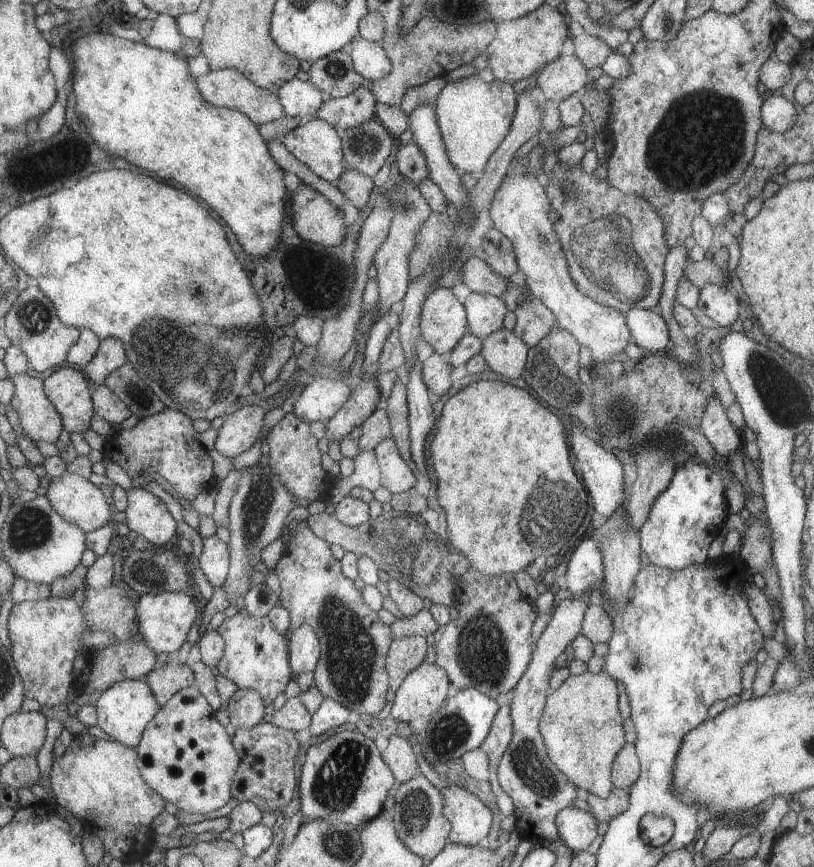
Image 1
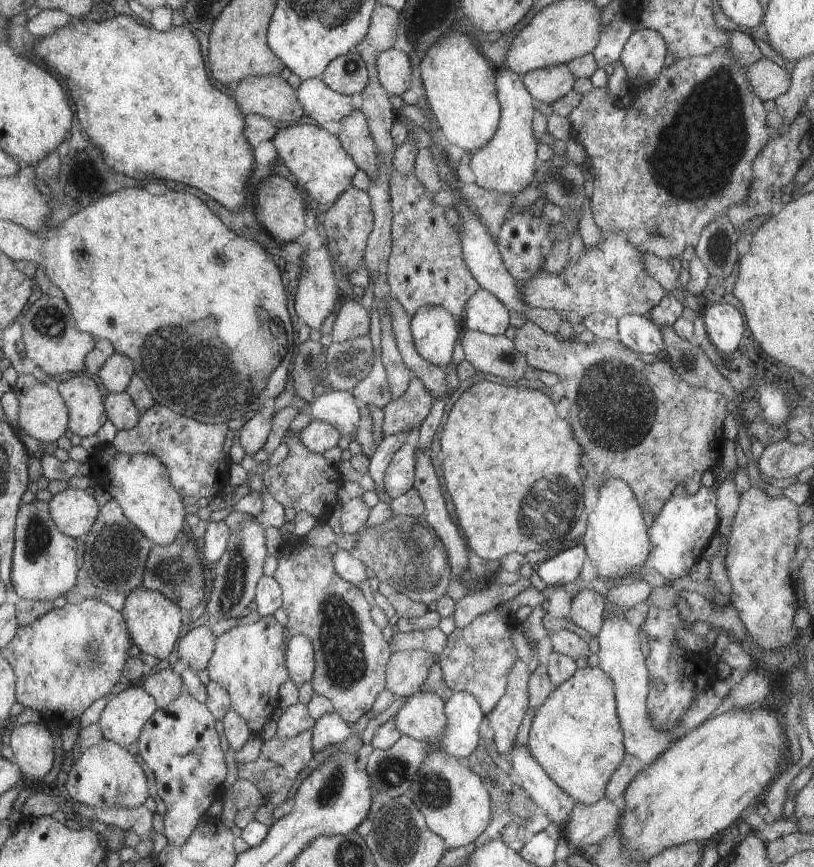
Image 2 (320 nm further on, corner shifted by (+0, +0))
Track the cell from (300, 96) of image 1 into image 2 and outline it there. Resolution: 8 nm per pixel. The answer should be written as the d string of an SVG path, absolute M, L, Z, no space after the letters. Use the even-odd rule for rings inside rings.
M322 79L303 80L297 94L306 114L320 126L326 122L341 122L356 110L351 95L332 90Z

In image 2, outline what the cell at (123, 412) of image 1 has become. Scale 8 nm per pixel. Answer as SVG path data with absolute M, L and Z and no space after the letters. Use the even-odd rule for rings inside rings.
M126 391L120 394L108 393L106 407L108 420L118 431L134 429L142 417L134 399Z

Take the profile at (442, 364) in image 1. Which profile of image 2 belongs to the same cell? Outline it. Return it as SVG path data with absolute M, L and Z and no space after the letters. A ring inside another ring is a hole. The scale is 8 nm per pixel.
M413 377L406 392L383 408L383 423L378 433L388 437L420 428L434 401L420 380Z

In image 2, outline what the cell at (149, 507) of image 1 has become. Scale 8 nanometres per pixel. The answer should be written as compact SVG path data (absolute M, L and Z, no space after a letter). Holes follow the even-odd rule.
M112 446L106 448L106 460L103 467L96 467L94 476L97 485L102 486L108 494L123 509L123 513L149 539L158 545L169 545L179 536L178 532L184 528L186 512L182 504L182 496L171 483L167 466L152 453L128 454L114 452ZM108 448L112 454L108 454Z

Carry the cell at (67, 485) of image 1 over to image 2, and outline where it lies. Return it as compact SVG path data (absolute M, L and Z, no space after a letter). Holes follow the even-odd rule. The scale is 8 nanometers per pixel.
M72 487L55 494L48 506L50 507L51 518L55 521L55 525L59 527L59 530L65 535L78 540L83 540L91 532L92 525L97 521L96 516L101 511L91 491L86 494L84 490L73 489Z

